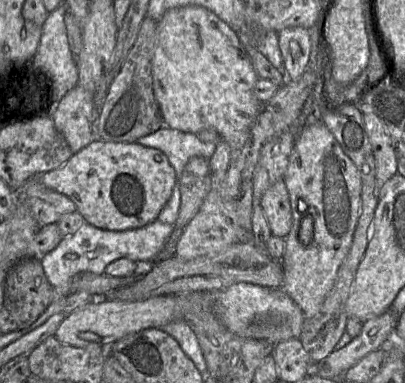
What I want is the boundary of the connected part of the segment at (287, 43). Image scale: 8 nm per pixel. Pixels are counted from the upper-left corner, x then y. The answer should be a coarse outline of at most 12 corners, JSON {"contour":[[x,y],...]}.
{"contour":[[309,29],[278,32],[287,79],[297,81],[311,53]]}

